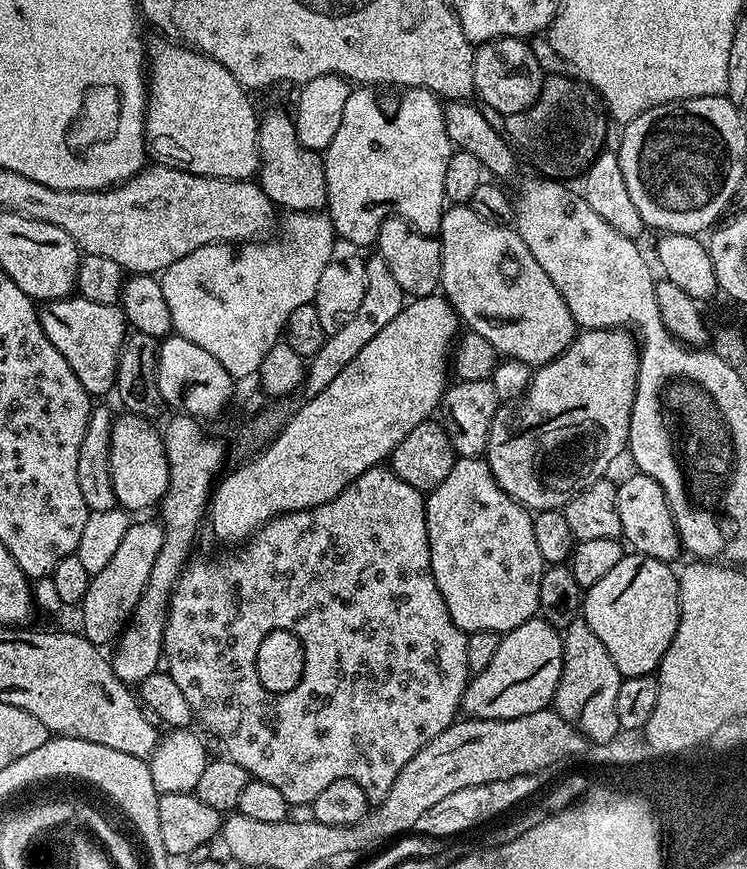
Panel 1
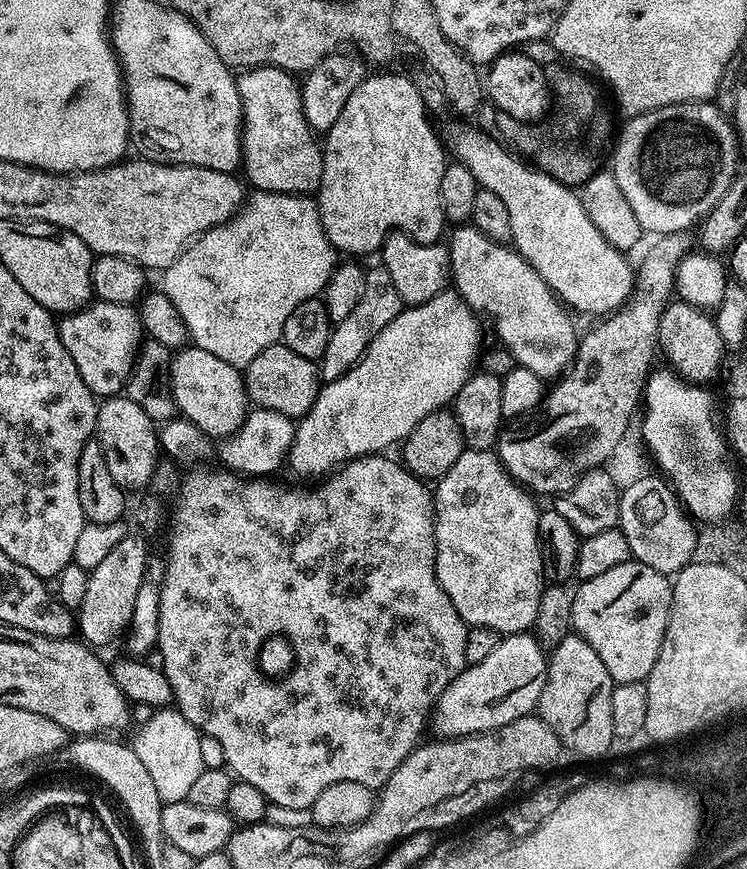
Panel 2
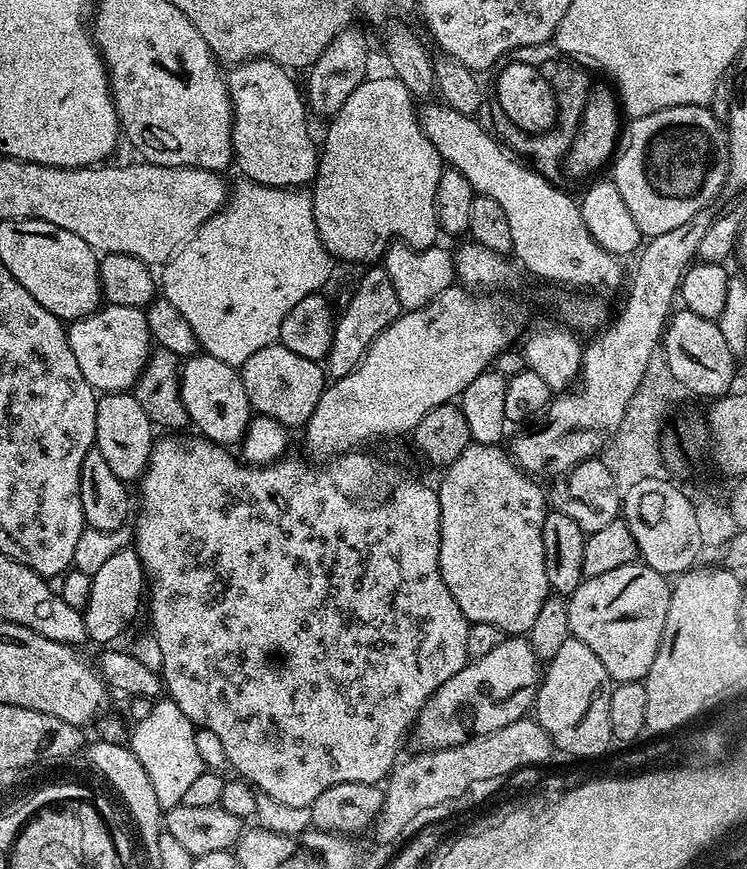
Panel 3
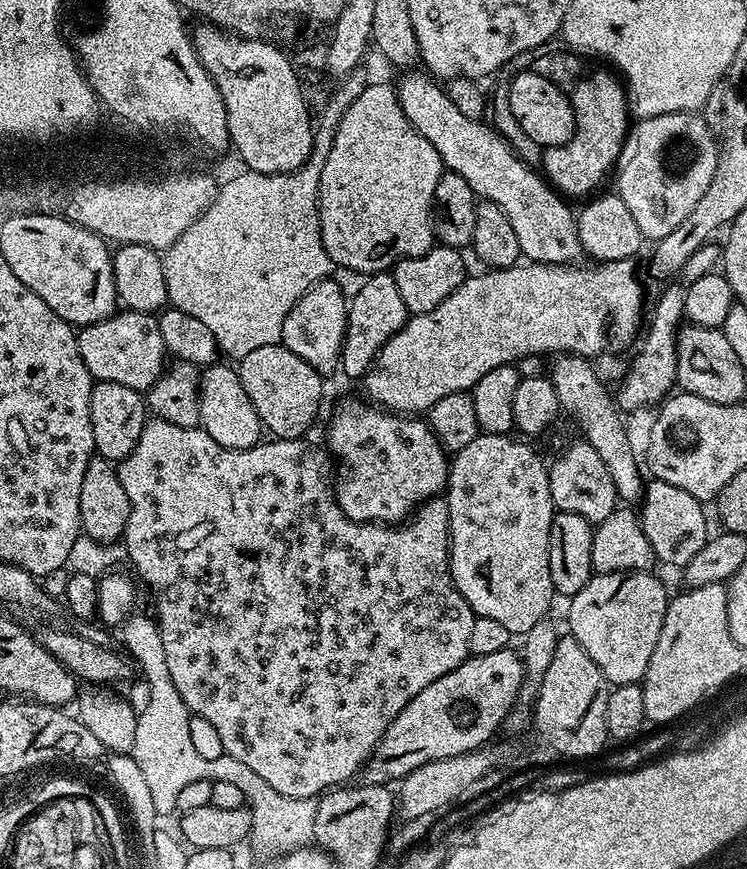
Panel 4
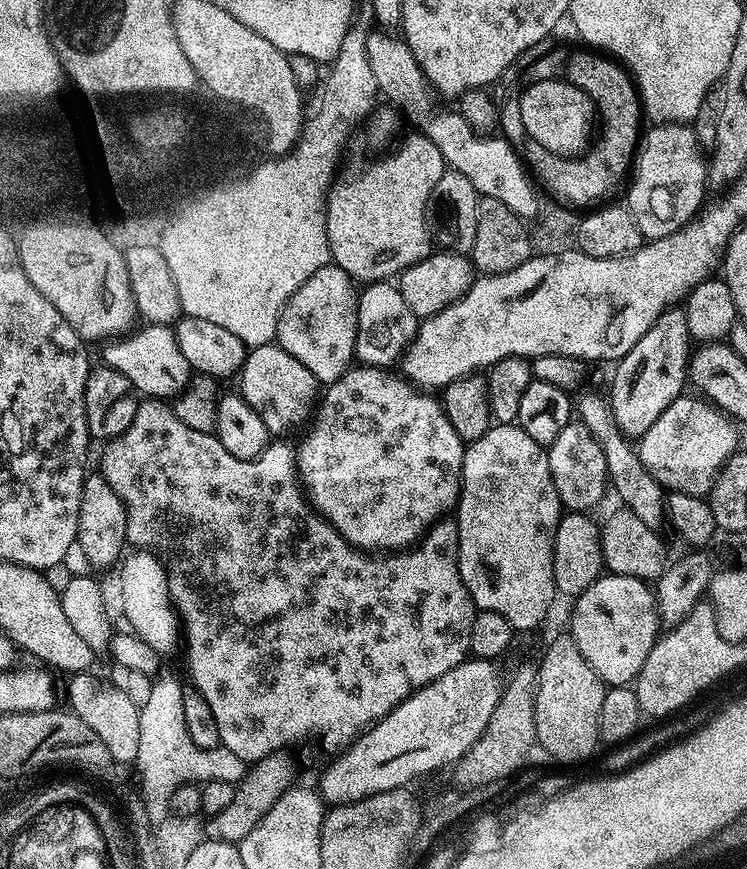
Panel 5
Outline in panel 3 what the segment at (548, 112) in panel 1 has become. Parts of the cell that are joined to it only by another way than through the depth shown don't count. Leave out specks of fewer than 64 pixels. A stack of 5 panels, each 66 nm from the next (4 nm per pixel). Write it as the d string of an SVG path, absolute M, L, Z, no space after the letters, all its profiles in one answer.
M549 58L547 62L539 67L542 78L546 78L546 82L556 99L556 123L551 130L546 132L523 132L518 126L514 126L514 122L510 122L510 118L506 118L506 114L501 111L497 111L494 118L494 129L498 133L499 139L517 157L523 158L535 171L545 178L556 178L560 168L562 172L562 169L565 167L572 139L576 137L576 128L580 124L584 107L590 95L588 76L580 69L583 67L571 59L559 59Z

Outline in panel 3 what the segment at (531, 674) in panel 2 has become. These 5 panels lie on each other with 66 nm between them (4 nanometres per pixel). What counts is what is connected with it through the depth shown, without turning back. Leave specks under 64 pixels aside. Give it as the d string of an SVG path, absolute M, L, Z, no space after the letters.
M506 638L483 658L469 660L454 678L446 678L416 716L414 737L424 750L449 748L471 736L490 734L525 719L533 711L542 679L542 662L524 638Z

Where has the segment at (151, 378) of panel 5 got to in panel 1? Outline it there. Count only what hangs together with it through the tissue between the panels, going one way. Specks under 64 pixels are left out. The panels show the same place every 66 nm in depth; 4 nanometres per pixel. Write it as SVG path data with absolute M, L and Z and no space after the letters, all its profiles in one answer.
M76 294L71 298L41 303L38 311L46 338L54 342L58 354L66 358L70 370L78 374L78 382L82 382L89 396L99 398L107 392L111 393L116 386L120 347L124 345L126 335L123 310L116 304L90 302Z

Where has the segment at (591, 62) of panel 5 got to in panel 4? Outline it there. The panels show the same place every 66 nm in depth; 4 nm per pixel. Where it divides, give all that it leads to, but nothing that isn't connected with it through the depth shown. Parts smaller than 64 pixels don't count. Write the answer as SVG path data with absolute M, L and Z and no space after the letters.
M608 72L581 75L570 89L570 99L576 114L576 133L562 146L542 152L547 183L565 197L584 196L607 178L608 171L617 167L630 131L628 94L619 75L611 76Z

